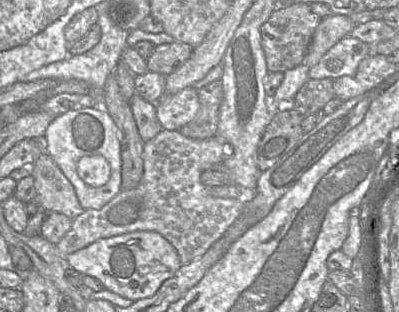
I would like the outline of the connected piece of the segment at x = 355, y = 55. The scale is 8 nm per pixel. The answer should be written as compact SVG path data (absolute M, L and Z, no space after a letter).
M346 36L332 46L316 65L310 67L309 78L353 76L359 63L367 56L366 43L356 37Z

